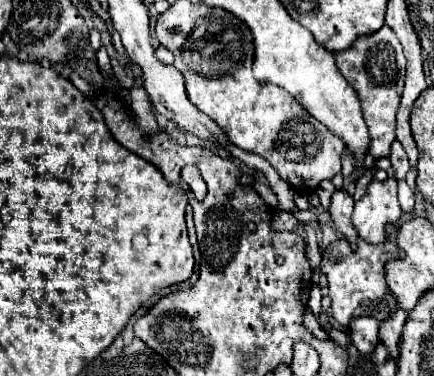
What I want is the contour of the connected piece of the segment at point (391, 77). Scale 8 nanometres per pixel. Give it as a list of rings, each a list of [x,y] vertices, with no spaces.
[[[383,24],[377,32],[369,36],[359,36],[347,50],[333,56],[337,68],[361,100],[363,118],[369,128],[369,154],[373,154],[375,158],[389,156],[391,142],[395,138],[395,114],[399,108],[405,78],[405,56],[399,38],[387,24]]]

